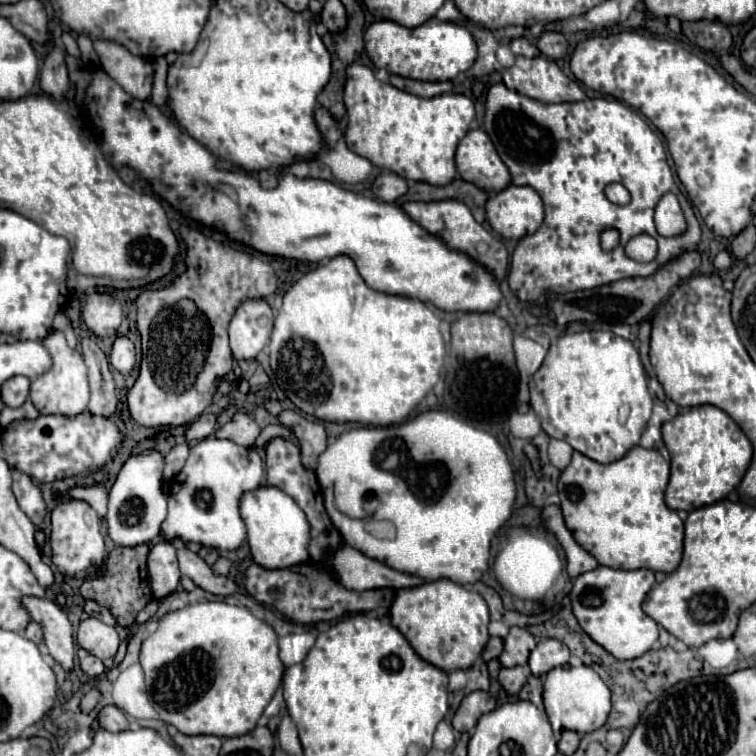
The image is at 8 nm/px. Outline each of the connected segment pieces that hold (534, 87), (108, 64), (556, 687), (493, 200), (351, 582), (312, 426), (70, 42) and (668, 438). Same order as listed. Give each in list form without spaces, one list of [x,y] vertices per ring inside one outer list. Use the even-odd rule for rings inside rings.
[[[541,55],[531,57],[531,59],[529,57],[515,57],[515,65],[509,67],[509,73],[511,73],[511,79],[513,79],[515,91],[523,93],[531,99],[537,99],[537,101],[543,101],[543,103],[563,103],[563,101],[585,99],[583,89],[575,81],[565,77],[565,73],[547,57],[541,57]]]
[[[97,39],[93,41],[93,47],[101,59],[103,71],[127,93],[137,99],[147,99],[151,95],[153,65],[147,59],[129,53],[129,49],[117,41]]]
[[[561,665],[551,669],[544,676],[543,702],[553,734],[557,741],[564,730],[577,731],[577,733],[589,733],[599,729],[611,711],[611,693],[609,687],[603,683],[603,679],[585,665],[571,667]]]
[[[509,185],[489,197],[485,213],[495,233],[505,239],[521,239],[535,233],[543,223],[543,201],[527,185]]]
[[[343,545],[343,549],[339,549],[335,557],[331,557],[331,569],[335,569],[335,577],[339,577],[339,581],[343,581],[347,589],[355,591],[381,589],[381,587],[405,589],[423,583],[419,577],[395,571],[383,565],[381,561],[363,555],[351,545]]]
[[[283,411],[279,415],[279,421],[295,433],[295,437],[299,441],[299,449],[301,449],[303,467],[313,471],[315,465],[317,465],[317,457],[327,447],[325,427],[321,423],[317,423],[317,421],[305,419],[303,415],[299,415],[295,411]]]
[[[63,33],[61,41],[63,41],[63,45],[65,45],[65,49],[67,49],[67,53],[69,53],[71,57],[75,57],[75,59],[81,57],[81,51],[79,51],[79,47],[77,47],[77,41],[75,41],[75,37],[73,37],[71,33]]]
[[[713,405],[693,407],[663,425],[663,441],[671,455],[671,479],[665,503],[675,511],[693,511],[725,499],[743,479],[753,449],[739,425]]]

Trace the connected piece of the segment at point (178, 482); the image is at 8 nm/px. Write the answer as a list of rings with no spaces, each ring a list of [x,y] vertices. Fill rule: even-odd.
[[[215,437],[195,443],[191,447],[191,453],[189,453],[189,459],[187,459],[185,467],[173,479],[173,485],[171,485],[171,491],[169,491],[169,513],[167,513],[167,519],[161,525],[163,539],[167,541],[167,539],[173,539],[173,537],[179,537],[185,543],[195,541],[195,543],[201,543],[201,545],[215,547],[219,551],[237,549],[245,541],[245,535],[247,535],[243,519],[239,515],[239,497],[249,489],[257,489],[261,483],[263,483],[263,463],[261,463],[259,453],[253,447],[241,447],[241,445],[235,445],[233,441],[215,439]],[[203,489],[211,491],[211,495],[213,495],[211,503],[205,503],[203,499],[199,499],[199,491],[203,491]]]

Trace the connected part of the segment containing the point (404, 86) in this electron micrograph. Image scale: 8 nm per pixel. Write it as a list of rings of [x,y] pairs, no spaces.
[[[389,75],[389,83],[401,91],[407,91],[417,97],[435,97],[441,93],[451,91],[451,83],[429,83],[429,81],[413,81],[399,75]]]

